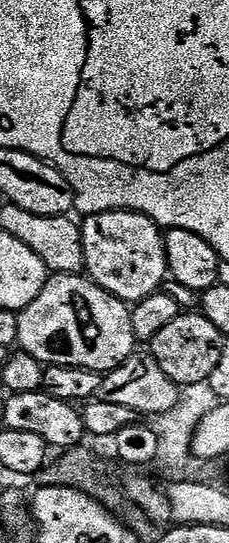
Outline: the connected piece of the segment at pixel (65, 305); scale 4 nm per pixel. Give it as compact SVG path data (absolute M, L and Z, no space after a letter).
M53 274L43 286L39 298L19 313L20 351L31 354L40 364L55 368L86 368L89 372L114 372L127 358L134 355L139 341L131 326L131 308L118 296L111 295L94 284L85 274Z

